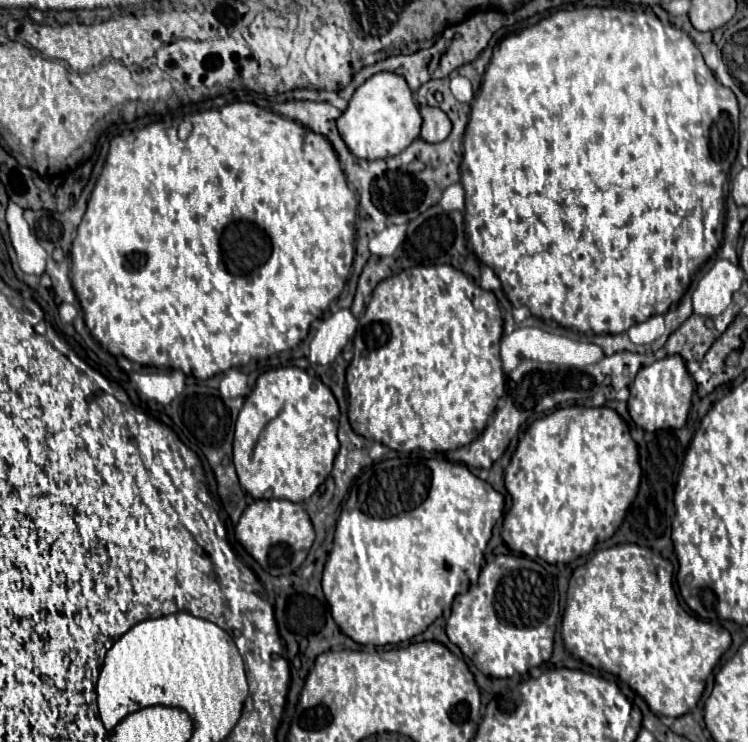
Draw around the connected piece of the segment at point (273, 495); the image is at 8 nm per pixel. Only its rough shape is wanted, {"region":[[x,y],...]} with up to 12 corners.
{"region":[[316,375],[258,377],[234,467],[254,499],[302,503],[340,449]]}

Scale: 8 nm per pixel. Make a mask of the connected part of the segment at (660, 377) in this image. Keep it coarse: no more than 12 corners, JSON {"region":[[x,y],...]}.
{"region":[[680,355],[638,371],[628,411],[644,431],[680,429],[694,381]]}

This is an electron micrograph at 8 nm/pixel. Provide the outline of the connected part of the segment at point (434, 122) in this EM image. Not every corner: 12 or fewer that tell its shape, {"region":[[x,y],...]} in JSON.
{"region":[[420,105],[422,139],[444,141],[452,123],[440,107]]}

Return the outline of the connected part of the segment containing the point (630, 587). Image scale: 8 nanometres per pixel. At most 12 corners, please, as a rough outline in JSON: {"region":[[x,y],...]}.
{"region":[[632,543],[572,573],[564,647],[682,717],[730,647]]}

